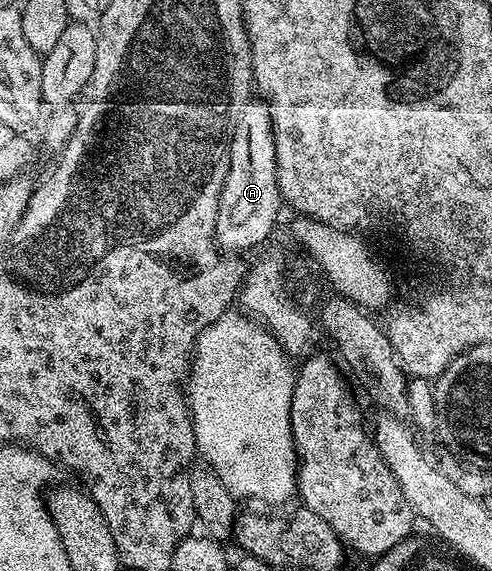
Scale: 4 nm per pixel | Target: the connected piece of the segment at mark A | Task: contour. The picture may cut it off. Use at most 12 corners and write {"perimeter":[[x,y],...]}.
{"perimeter":[[248,100],[231,135],[215,240],[261,244],[281,198],[271,112]]}

